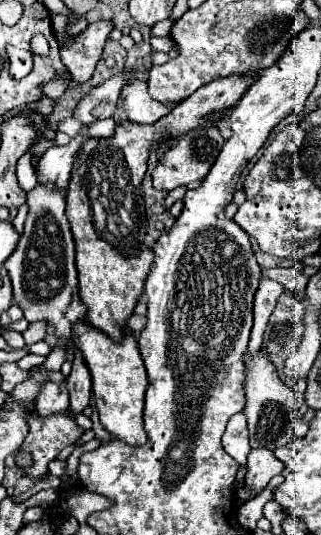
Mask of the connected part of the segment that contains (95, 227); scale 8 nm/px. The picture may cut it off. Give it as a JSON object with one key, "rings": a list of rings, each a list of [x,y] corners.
{"rings":[[[246,77],[218,79],[200,87],[190,99],[184,99],[152,125],[140,125],[126,119],[116,125],[112,137],[88,139],[80,147],[66,191],[66,217],[76,243],[80,299],[88,307],[86,321],[112,339],[122,337],[122,329],[144,289],[144,279],[154,257],[144,245],[146,209],[140,189],[150,153],[176,143],[190,129],[208,127],[208,117],[230,111],[250,85],[250,79]]]}

